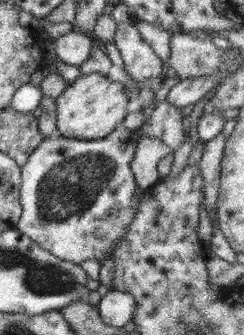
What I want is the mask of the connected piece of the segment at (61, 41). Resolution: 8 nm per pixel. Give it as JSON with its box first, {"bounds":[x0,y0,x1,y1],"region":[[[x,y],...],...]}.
{"bounds":[53,30,92,71],"region":[[[74,30],[58,37],[54,42],[53,52],[57,61],[69,71],[77,70],[78,66],[90,57],[92,51],[92,40],[88,35]]]}

